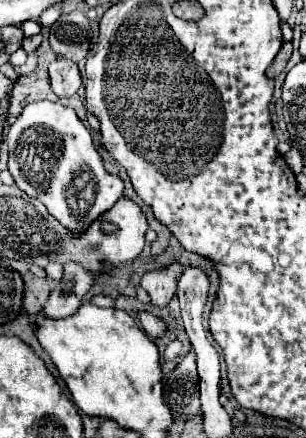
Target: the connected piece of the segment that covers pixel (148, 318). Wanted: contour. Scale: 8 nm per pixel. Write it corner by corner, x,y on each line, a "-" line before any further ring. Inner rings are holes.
141,312
141,314
139,314
139,320
141,320
143,330
145,330
151,338
157,338
157,336
161,336
161,334
165,332
165,324
163,324
159,318
155,318
155,316
147,314
147,312

